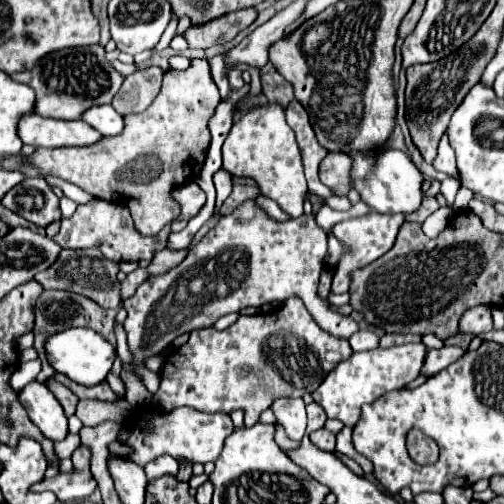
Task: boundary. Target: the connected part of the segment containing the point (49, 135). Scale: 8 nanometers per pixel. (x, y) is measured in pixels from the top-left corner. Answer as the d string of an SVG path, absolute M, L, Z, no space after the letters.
M34 112L18 120L18 138L24 144L42 146L42 148L60 148L60 146L88 146L102 138L100 132L90 128L82 120L54 120L42 118Z

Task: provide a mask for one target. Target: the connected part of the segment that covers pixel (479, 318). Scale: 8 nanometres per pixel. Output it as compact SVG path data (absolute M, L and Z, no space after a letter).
M474 306L466 310L460 318L460 332L464 334L484 334L492 330L492 314L488 306Z

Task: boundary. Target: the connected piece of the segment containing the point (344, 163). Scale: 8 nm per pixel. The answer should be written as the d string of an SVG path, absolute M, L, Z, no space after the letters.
M330 152L320 164L320 182L336 196L346 196L350 188L352 158L342 152Z

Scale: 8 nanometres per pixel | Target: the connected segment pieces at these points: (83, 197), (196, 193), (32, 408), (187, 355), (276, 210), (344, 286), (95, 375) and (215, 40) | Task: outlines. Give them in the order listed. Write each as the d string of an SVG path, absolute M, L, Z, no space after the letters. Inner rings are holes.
M44 176L44 180L48 180L48 184L50 184L52 188L54 188L54 186L60 188L60 190L64 192L64 196L72 198L76 204L86 204L86 202L94 200L94 198L90 198L90 194L82 192L78 186L70 184L70 182L66 182L66 180L58 180L58 176Z
M194 182L184 184L182 188L174 188L172 196L180 204L180 216L178 218L194 218L206 200L206 194L202 192L202 188Z
M34 380L18 392L18 400L26 408L30 420L40 428L40 432L50 440L64 440L68 434L68 420L62 412L62 406L46 384Z
M292 296L292 298L286 300L280 308L274 308L274 310L268 312L268 314L240 316L230 328L226 328L226 330L222 330L222 332L216 330L216 328L194 330L194 332L190 334L190 340L188 340L184 346L180 346L180 348L170 356L170 360L166 358L166 362L164 362L164 366L162 366L162 370L160 370L162 384L160 384L160 390L152 396L152 404L158 406L160 410L172 410L172 408L180 408L180 406L190 406L190 408L194 408L194 410L198 410L198 412L224 412L224 414L230 414L230 412L234 412L234 410L242 410L242 412L244 412L244 424L250 428L250 426L254 426L254 424L258 422L260 414L262 414L264 410L270 408L270 404L272 404L274 400L278 400L278 398L302 398L304 394L312 394L312 392L322 384L322 380L328 376L328 372L330 372L338 362L342 362L342 360L346 360L346 358L350 358L350 356L352 356L352 348L350 348L348 340L346 340L346 338L336 338L336 336L324 332L324 330L316 324L316 320L310 316L310 312L308 312L306 306L302 304L302 300L298 300L296 296ZM268 360L272 362L272 366L266 364Z
M260 192L258 196L261 196L261 201L256 201L256 203L258 204L258 206L260 206L260 208L265 210L270 218L277 219L280 222L284 222L291 218L278 206L276 202L263 196Z
M370 212L366 216L358 216L358 218L350 218L350 220L344 220L344 222L338 222L332 232L338 240L346 242L352 252L342 256L336 272L334 272L334 280L332 280L332 290L334 292L348 292L350 290L350 274L358 268L364 268L368 266L370 262L378 260L380 256L384 256L392 246L394 246L394 240L396 240L396 234L400 230L400 226L404 224L404 216L402 214L378 214L378 212Z
M66 328L62 332L56 332L54 336L46 338L44 350L46 350L46 358L48 358L50 366L56 372L62 372L70 380L84 384L84 386L100 384L106 378L106 374L110 372L112 362L116 358L116 350L112 348L112 344L106 342L98 332L94 332L90 328Z
M246 8L246 10L238 10L232 14L226 14L218 20L212 20L204 26L190 26L188 32L184 34L184 38L188 40L190 48L196 50L206 50L212 48L214 44L224 44L236 38L238 32L246 30L254 20L258 18L258 12L254 8Z

